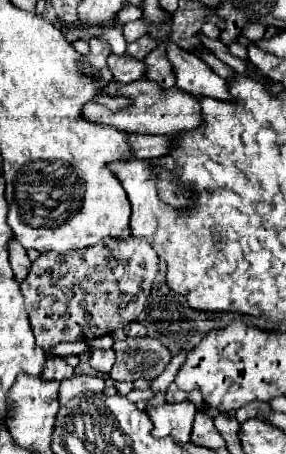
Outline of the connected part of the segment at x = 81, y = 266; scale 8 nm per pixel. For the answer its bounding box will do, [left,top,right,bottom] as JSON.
[20,236,158,352]

